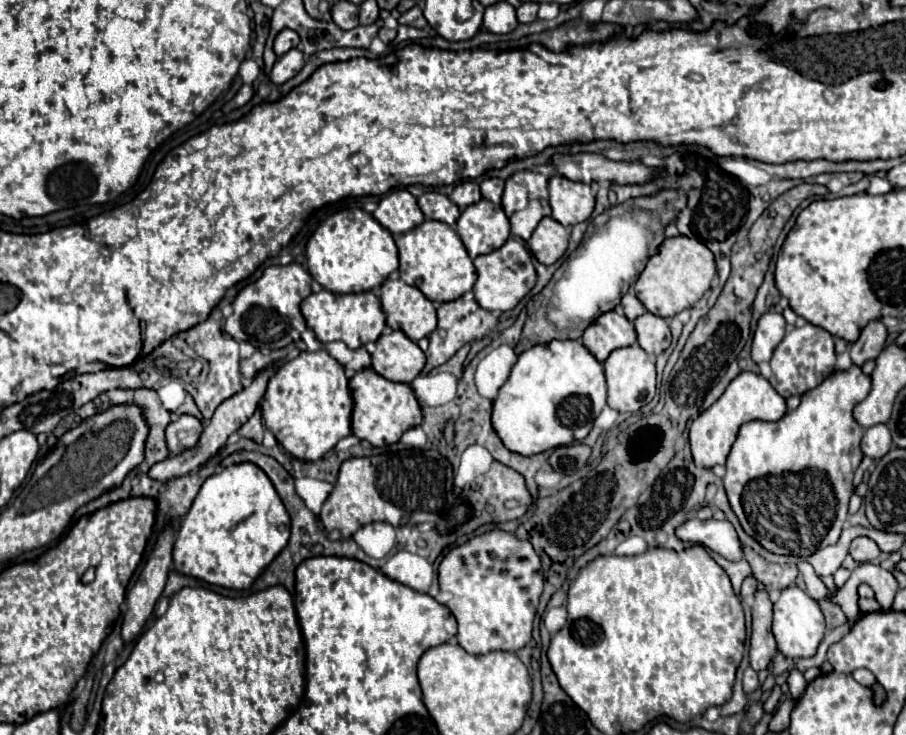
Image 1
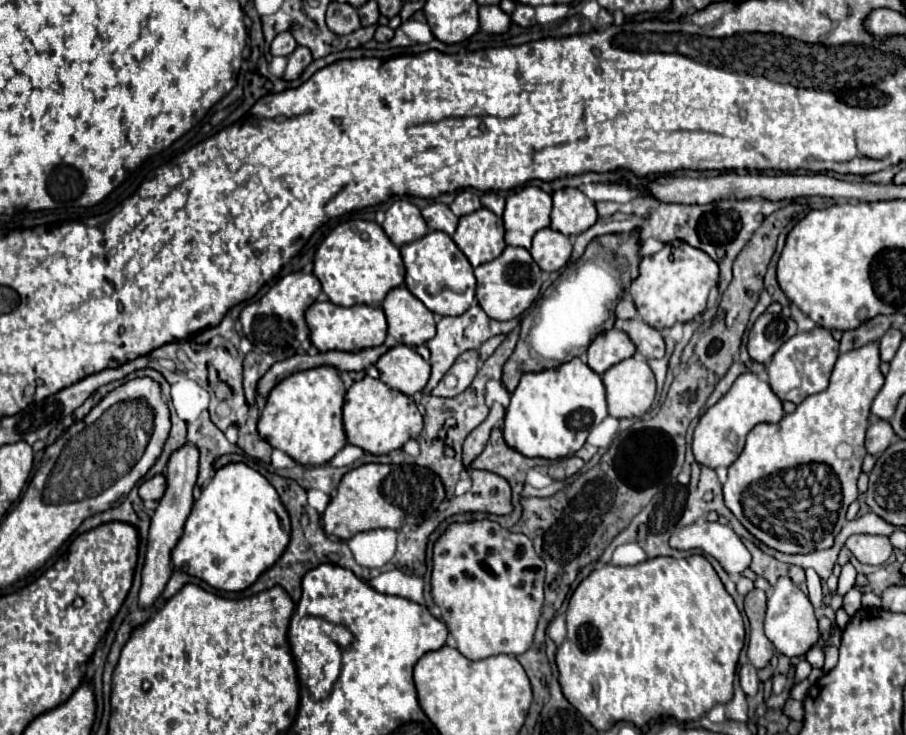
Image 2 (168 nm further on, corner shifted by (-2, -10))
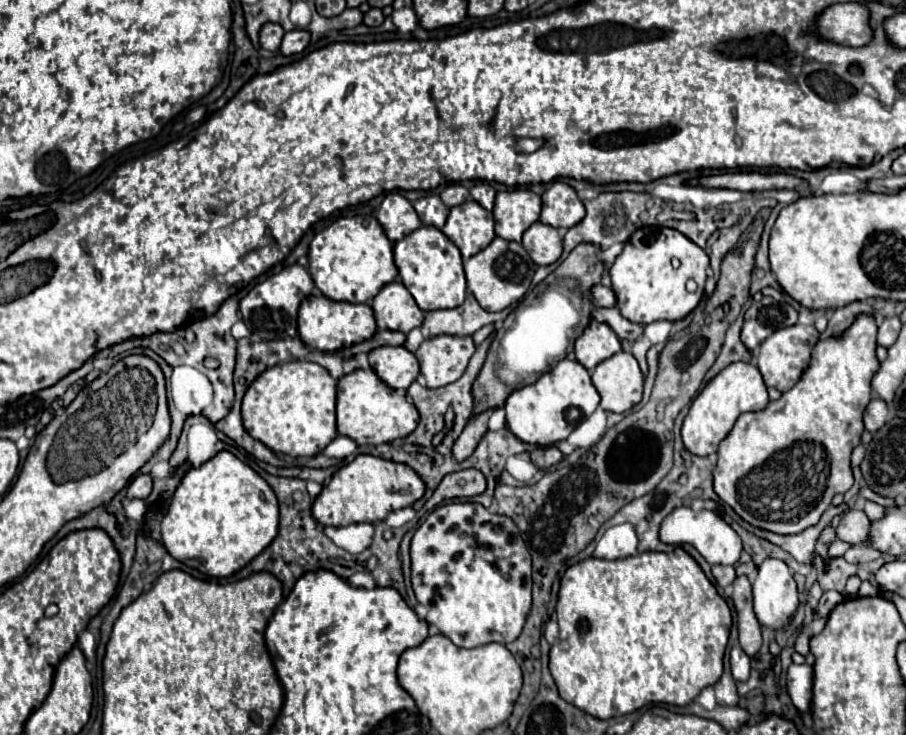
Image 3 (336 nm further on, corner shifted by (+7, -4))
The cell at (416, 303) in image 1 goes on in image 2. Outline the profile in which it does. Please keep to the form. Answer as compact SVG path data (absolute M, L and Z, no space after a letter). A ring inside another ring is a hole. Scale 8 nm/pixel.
M406 285L392 289L382 301L382 309L388 321L388 333L396 343L418 347L436 335L434 313L428 311Z

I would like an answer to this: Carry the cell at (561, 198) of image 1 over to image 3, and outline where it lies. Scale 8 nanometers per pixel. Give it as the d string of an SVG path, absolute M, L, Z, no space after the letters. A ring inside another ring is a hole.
M555 181L545 193L543 193L543 211L541 211L541 223L547 223L551 227L573 227L585 217L585 207L581 199L577 197L575 189Z

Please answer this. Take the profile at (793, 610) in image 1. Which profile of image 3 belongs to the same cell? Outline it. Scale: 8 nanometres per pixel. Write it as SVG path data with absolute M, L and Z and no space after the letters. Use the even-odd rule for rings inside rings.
M765 559L753 583L755 615L773 631L791 625L799 609L799 591L791 569L779 559Z

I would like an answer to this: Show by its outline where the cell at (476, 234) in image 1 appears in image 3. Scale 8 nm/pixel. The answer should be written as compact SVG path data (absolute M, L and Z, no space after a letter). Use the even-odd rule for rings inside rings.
M471 199L451 209L443 233L459 247L463 259L467 259L495 239L493 225L493 213Z

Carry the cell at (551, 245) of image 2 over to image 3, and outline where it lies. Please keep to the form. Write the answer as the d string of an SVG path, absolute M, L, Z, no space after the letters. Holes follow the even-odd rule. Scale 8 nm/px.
M541 221L523 233L523 247L537 265L551 265L561 257L561 237L555 227Z

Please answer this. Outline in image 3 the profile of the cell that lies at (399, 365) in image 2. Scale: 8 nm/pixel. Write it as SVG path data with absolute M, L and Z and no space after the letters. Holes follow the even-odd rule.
M377 347L369 353L369 365L391 389L407 389L419 375L419 361L405 347Z

